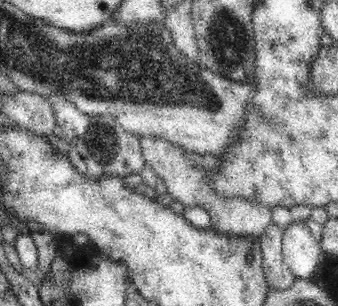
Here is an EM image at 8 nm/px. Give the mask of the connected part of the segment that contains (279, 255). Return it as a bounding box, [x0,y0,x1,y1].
[258,222,297,289]

